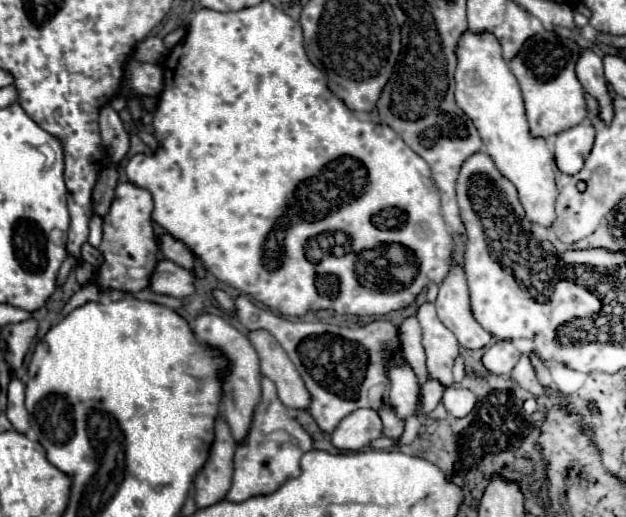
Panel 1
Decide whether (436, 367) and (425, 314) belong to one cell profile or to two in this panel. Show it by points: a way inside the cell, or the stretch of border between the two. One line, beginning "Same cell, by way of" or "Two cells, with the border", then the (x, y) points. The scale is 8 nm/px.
Same cell, by way of (428, 341)

